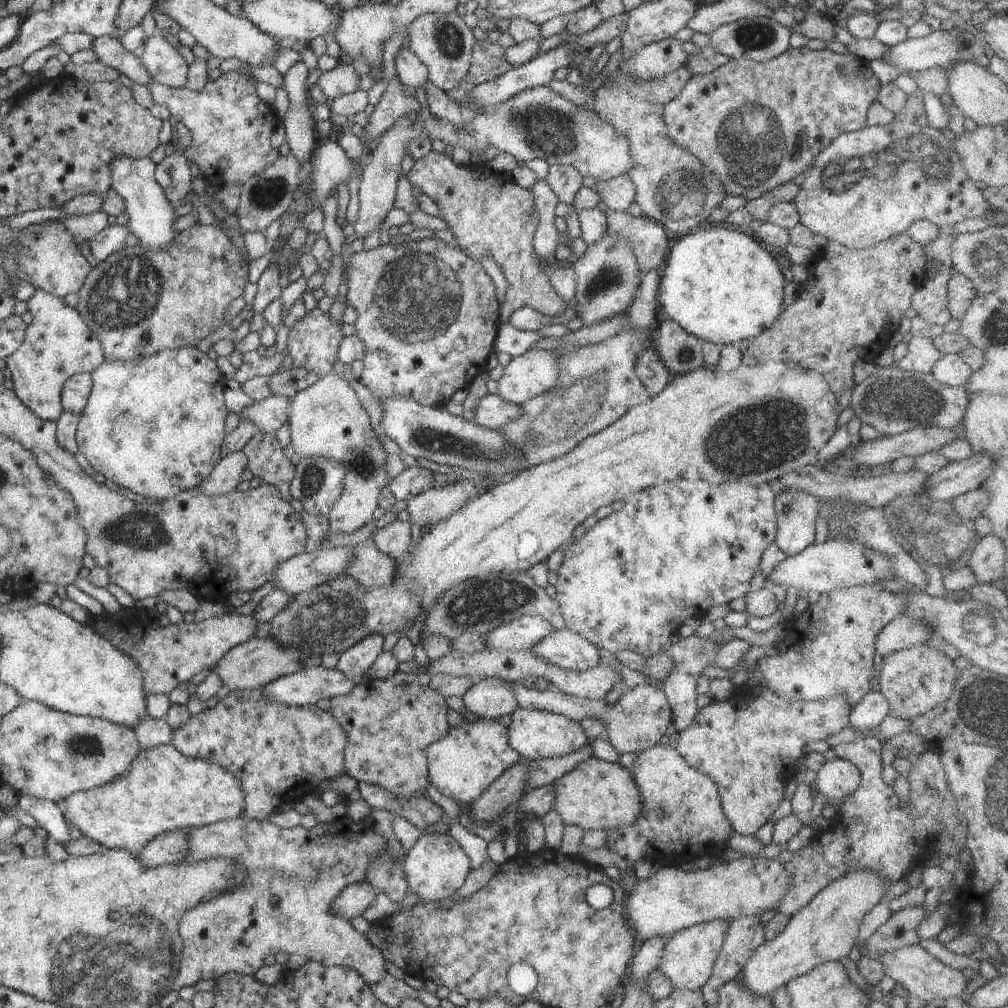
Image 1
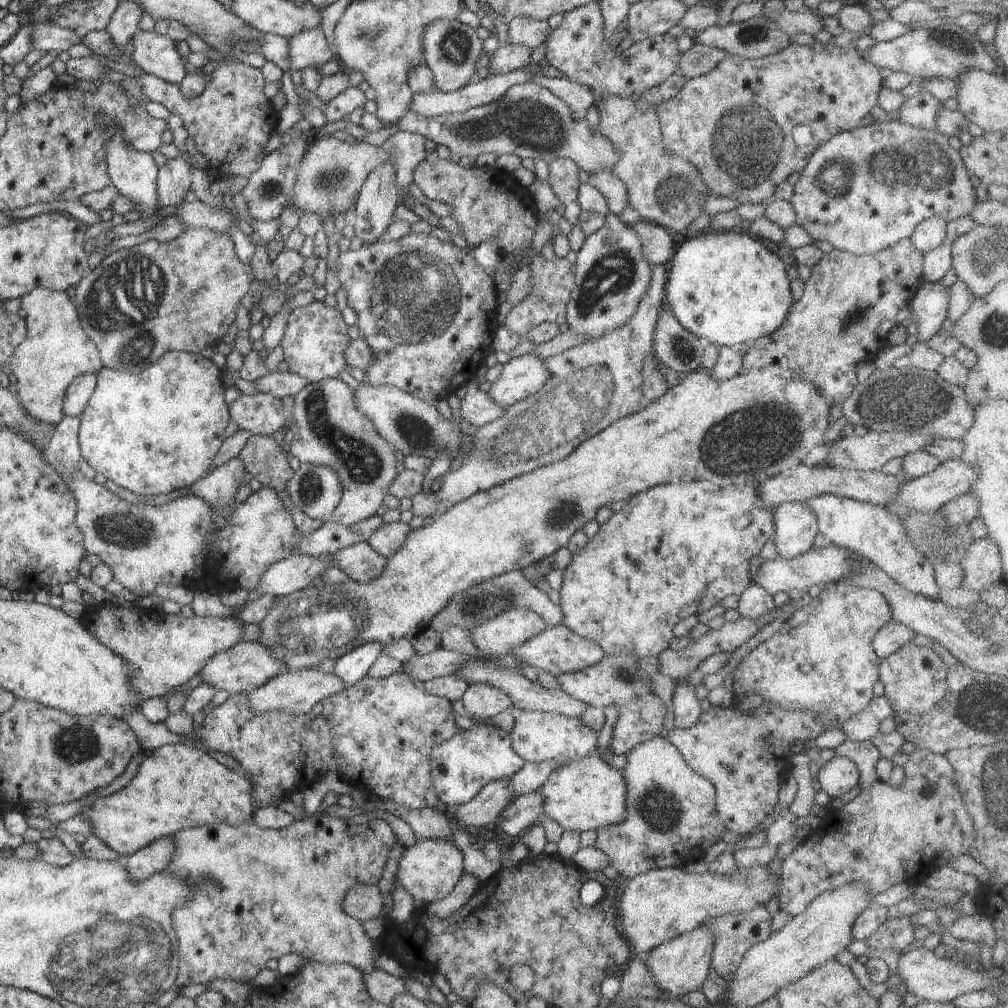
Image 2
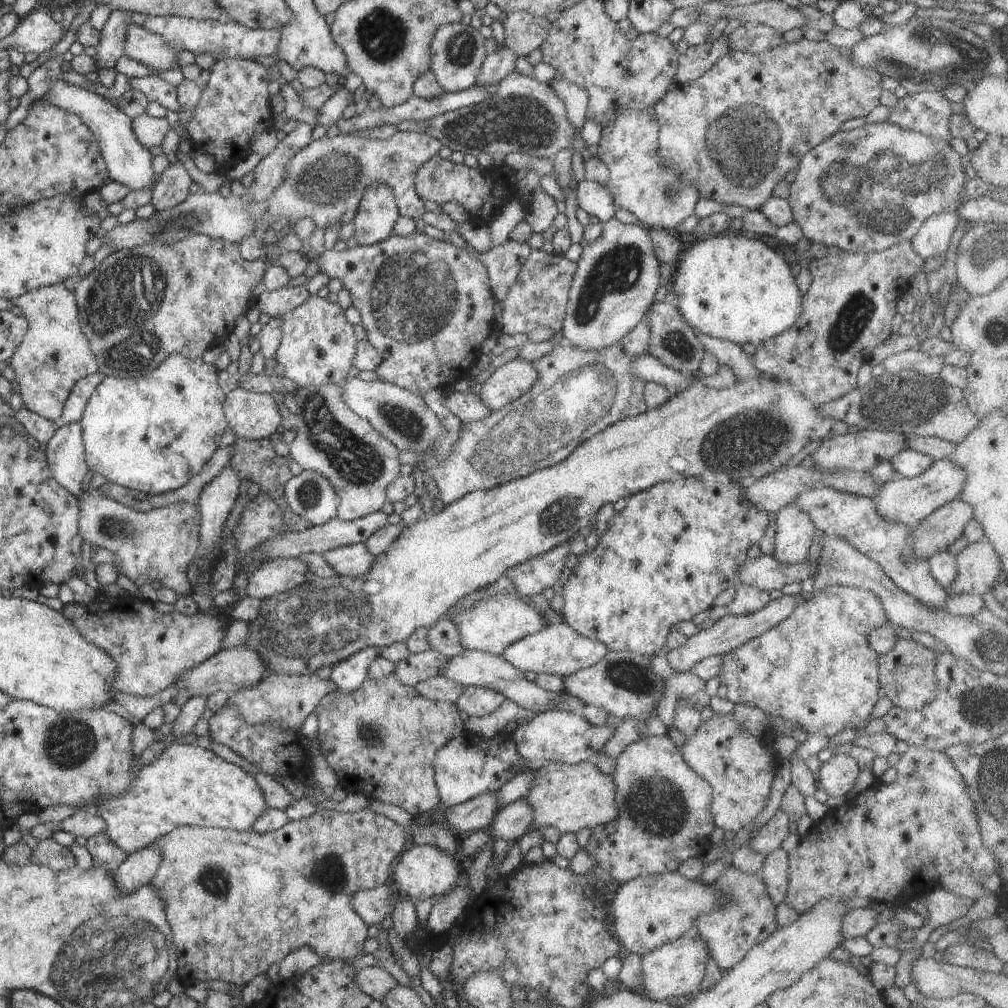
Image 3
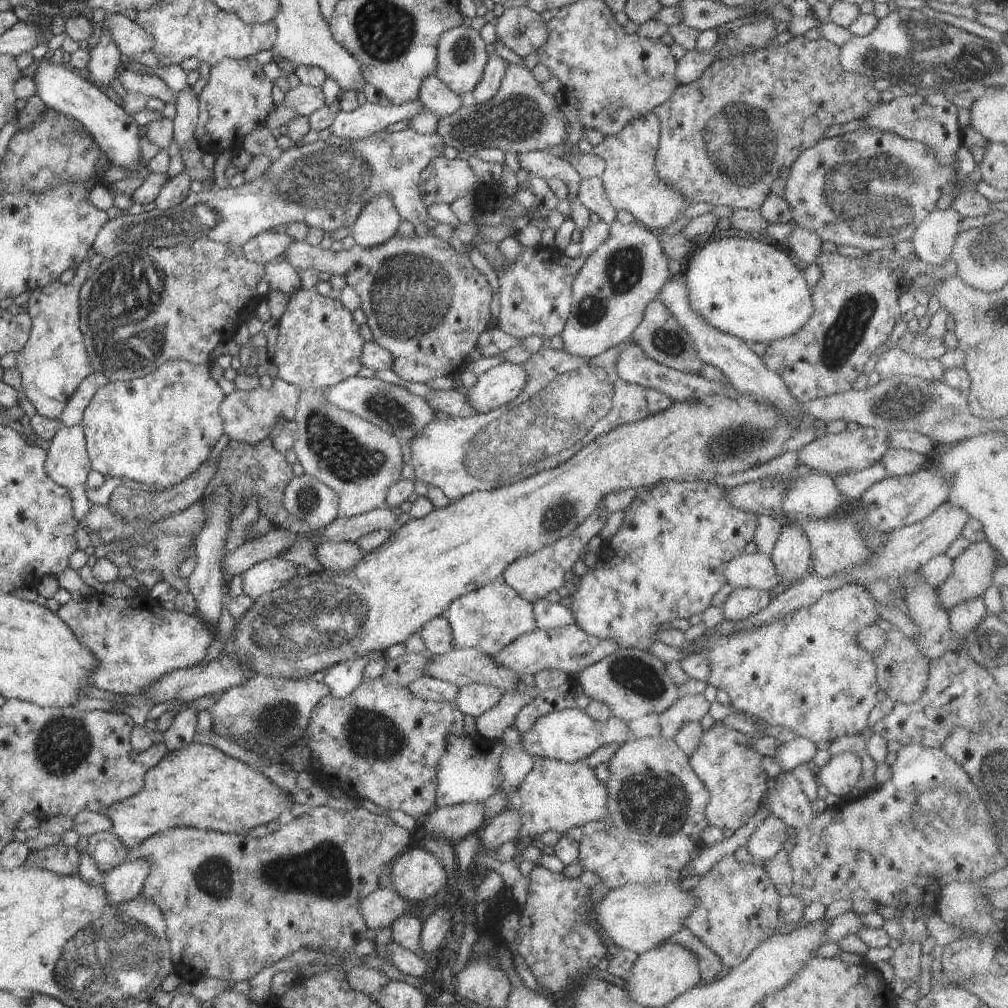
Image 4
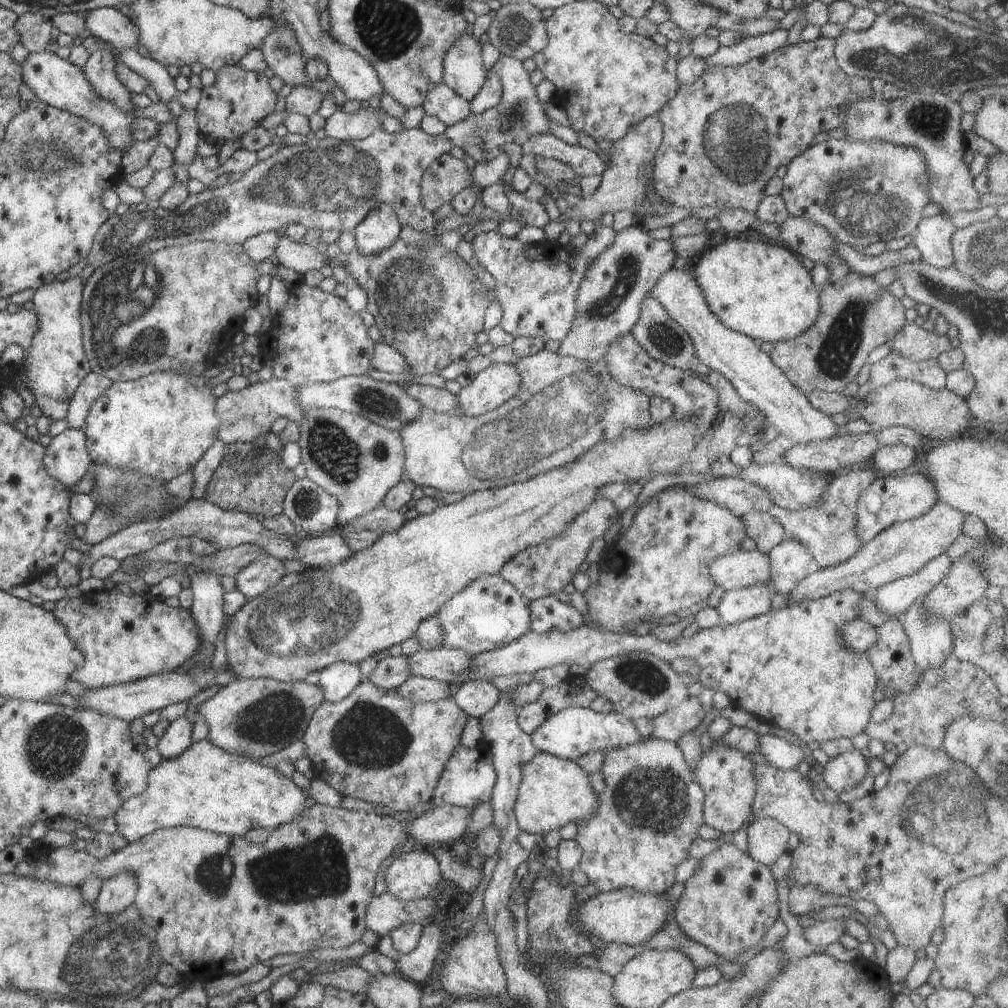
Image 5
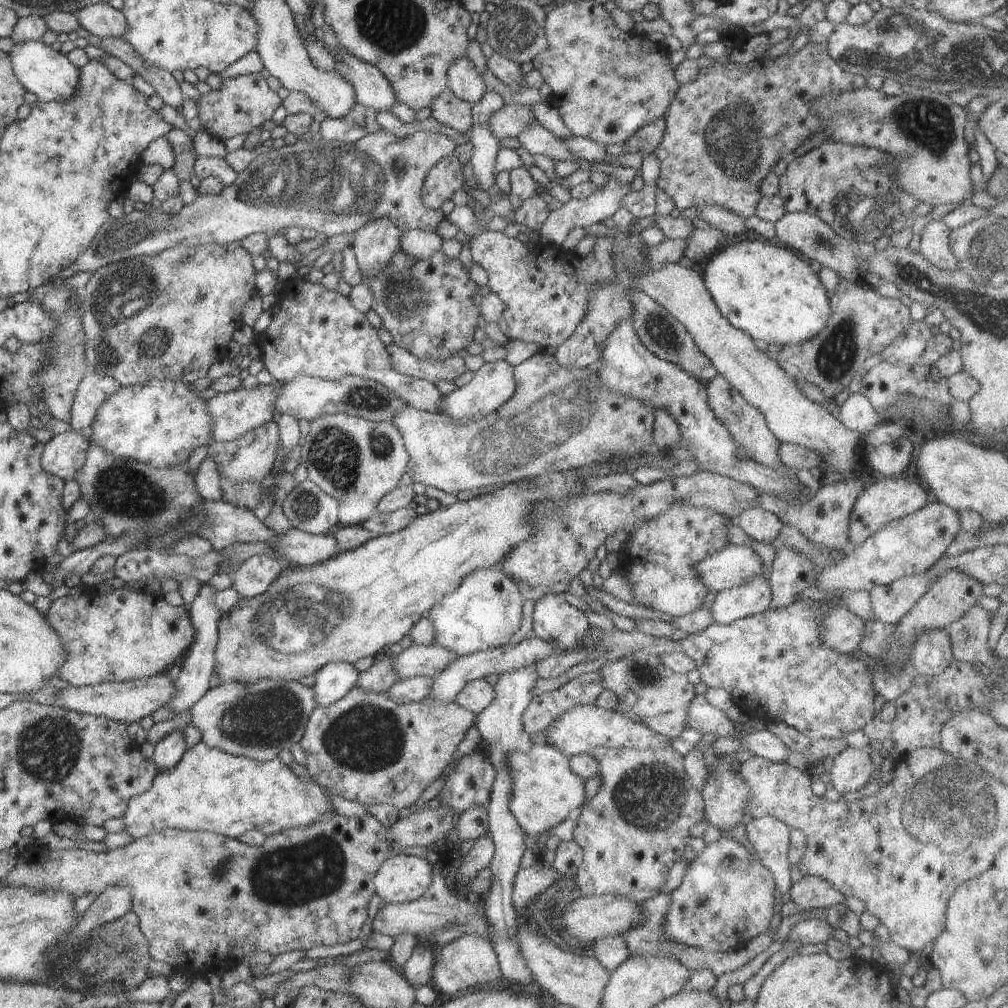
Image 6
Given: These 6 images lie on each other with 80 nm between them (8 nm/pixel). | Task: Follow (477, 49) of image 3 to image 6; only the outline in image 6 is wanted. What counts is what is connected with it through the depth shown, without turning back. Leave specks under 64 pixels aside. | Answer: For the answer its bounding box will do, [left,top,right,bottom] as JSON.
[447,55,487,105]

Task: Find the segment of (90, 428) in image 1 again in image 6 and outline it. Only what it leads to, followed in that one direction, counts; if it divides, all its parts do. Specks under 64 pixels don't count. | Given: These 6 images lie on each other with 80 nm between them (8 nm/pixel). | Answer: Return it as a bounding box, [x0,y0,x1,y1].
[89,378,215,469]

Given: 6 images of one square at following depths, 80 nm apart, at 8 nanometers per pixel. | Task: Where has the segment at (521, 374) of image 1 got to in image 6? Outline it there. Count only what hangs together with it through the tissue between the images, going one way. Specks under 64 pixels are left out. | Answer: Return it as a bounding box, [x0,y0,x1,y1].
[439,361,516,421]

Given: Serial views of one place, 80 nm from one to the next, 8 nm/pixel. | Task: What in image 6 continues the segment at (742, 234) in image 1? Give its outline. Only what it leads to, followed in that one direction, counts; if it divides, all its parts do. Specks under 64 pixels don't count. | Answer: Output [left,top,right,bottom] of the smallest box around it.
[702,239,831,346]

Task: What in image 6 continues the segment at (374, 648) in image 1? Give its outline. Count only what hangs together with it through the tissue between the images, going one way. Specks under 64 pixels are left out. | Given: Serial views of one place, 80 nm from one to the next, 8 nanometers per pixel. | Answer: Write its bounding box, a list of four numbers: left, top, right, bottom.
[313,663,359,707]

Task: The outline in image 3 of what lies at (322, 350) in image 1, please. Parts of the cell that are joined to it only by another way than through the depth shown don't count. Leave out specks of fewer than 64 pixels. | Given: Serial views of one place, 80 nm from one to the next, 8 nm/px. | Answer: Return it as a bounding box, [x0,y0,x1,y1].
[276,294,358,388]

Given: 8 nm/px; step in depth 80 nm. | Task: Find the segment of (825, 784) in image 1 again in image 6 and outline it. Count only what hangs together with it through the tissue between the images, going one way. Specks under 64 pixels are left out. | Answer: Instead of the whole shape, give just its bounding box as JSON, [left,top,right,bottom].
[825,747,876,794]

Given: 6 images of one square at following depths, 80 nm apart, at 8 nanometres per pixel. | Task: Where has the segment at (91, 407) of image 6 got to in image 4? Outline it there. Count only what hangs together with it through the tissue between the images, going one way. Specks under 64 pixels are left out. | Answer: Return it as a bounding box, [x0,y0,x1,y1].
[60,371,108,427]

